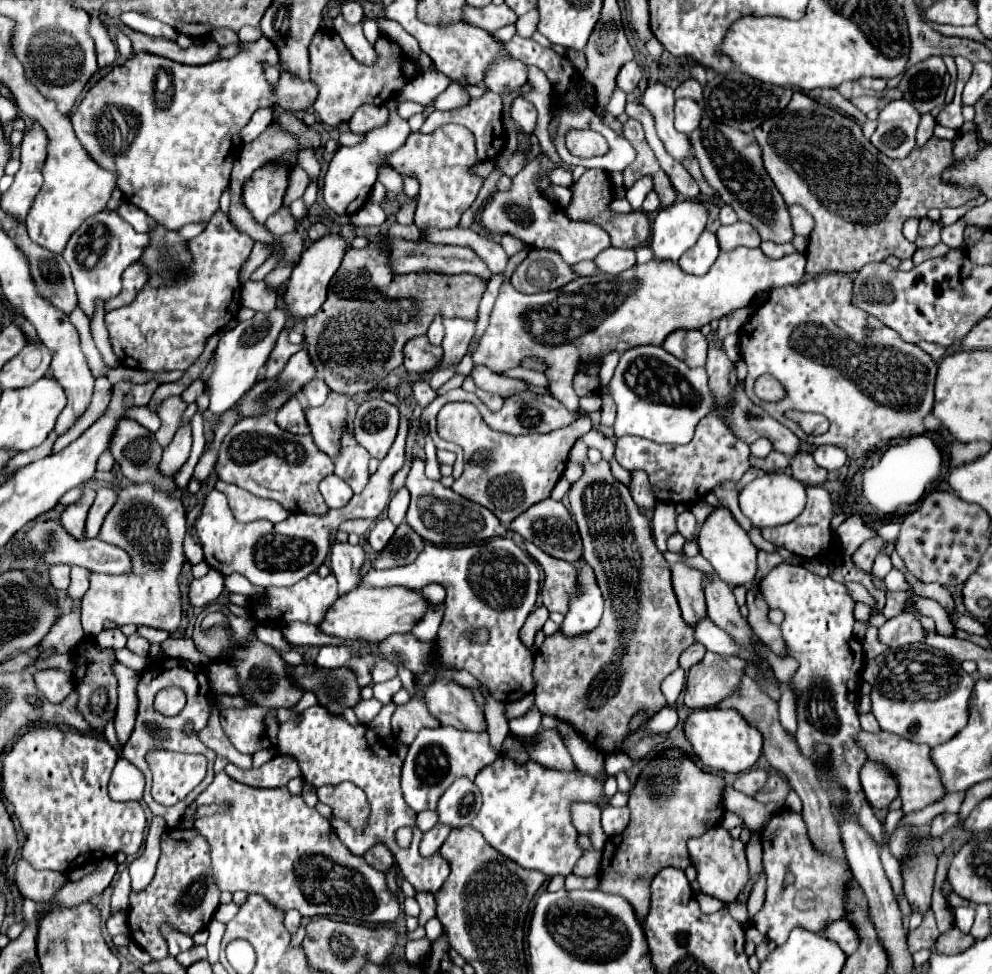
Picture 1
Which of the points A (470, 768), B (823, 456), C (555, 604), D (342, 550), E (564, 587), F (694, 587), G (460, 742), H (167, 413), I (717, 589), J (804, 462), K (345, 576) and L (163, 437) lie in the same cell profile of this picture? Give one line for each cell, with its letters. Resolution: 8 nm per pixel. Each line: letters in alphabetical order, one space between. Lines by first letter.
A G
B
C E
D K
F
H L
I
J

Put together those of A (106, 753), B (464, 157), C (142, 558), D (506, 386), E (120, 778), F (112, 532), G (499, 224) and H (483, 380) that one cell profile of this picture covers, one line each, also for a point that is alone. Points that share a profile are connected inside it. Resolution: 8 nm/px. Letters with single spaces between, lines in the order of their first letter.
A
B
C F
D H
E
G

